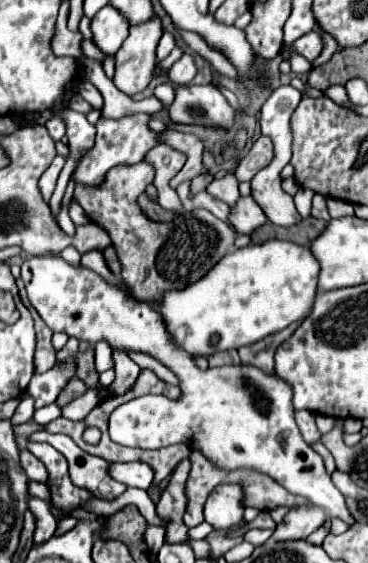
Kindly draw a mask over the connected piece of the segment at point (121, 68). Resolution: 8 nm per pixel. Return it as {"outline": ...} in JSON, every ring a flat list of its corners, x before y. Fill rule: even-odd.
{"outline":[[152,18,140,26,132,26,128,38,116,52,116,74,112,82,128,96,142,92,156,66,156,46,162,36,160,18]]}

